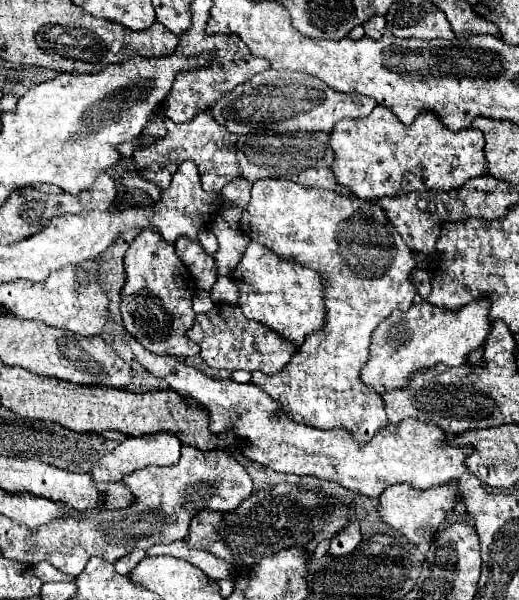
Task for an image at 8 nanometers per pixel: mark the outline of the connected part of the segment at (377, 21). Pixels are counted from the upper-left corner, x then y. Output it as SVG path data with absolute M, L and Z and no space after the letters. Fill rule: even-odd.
M373 16L371 20L367 20L367 24L363 24L363 28L369 38L381 38L385 34L385 16Z

